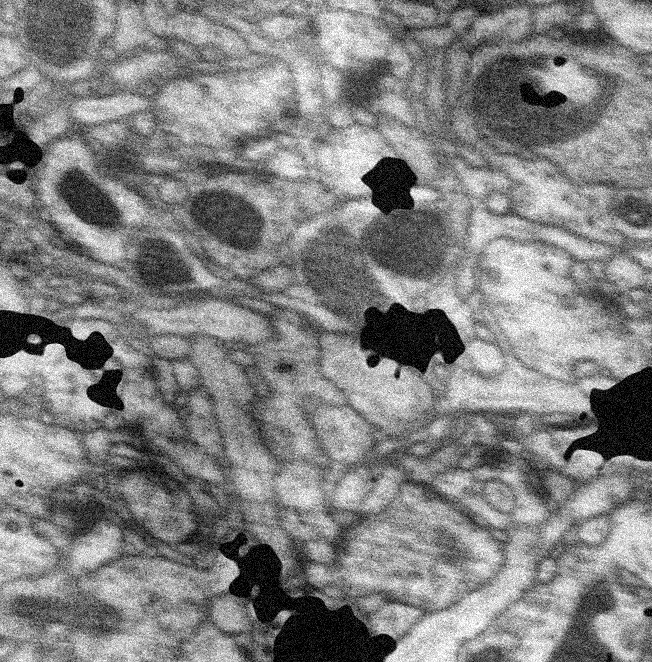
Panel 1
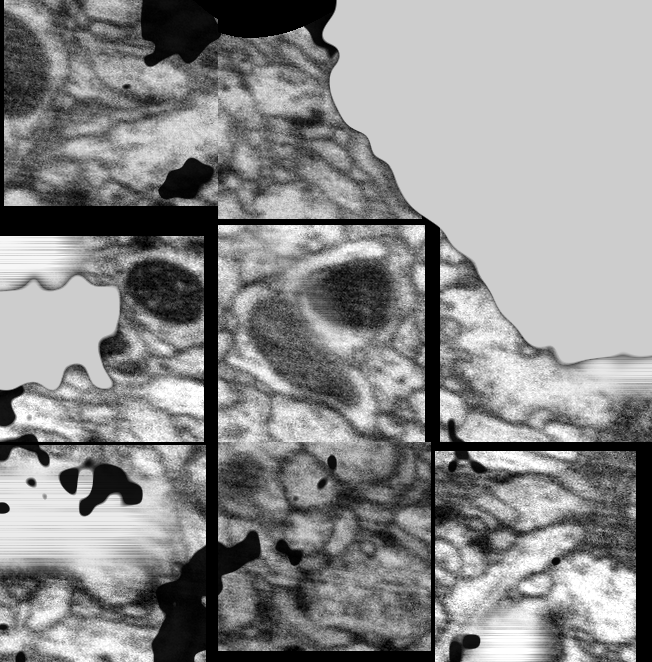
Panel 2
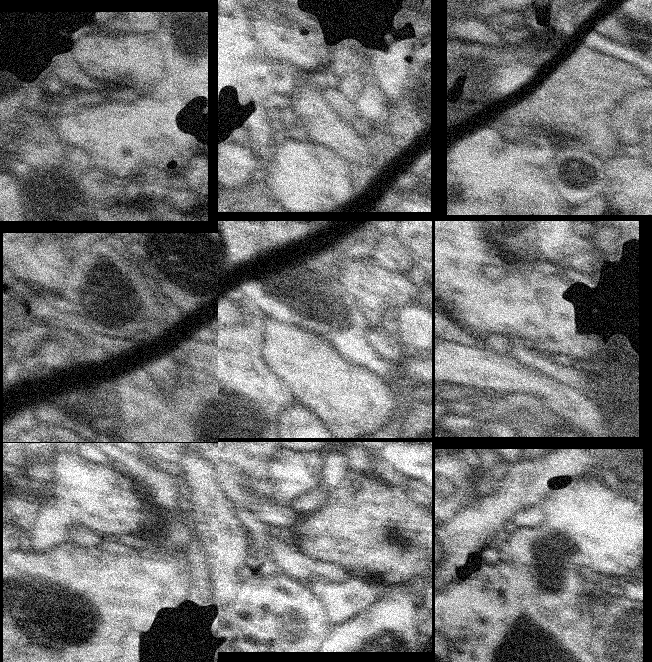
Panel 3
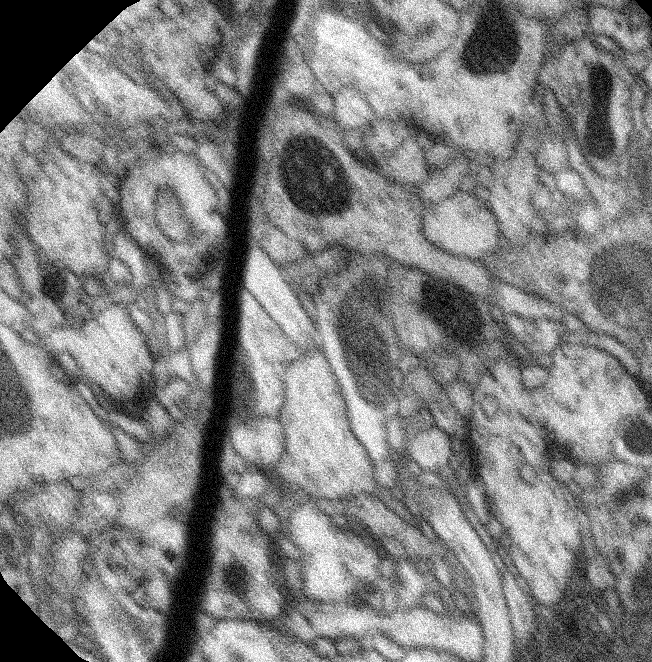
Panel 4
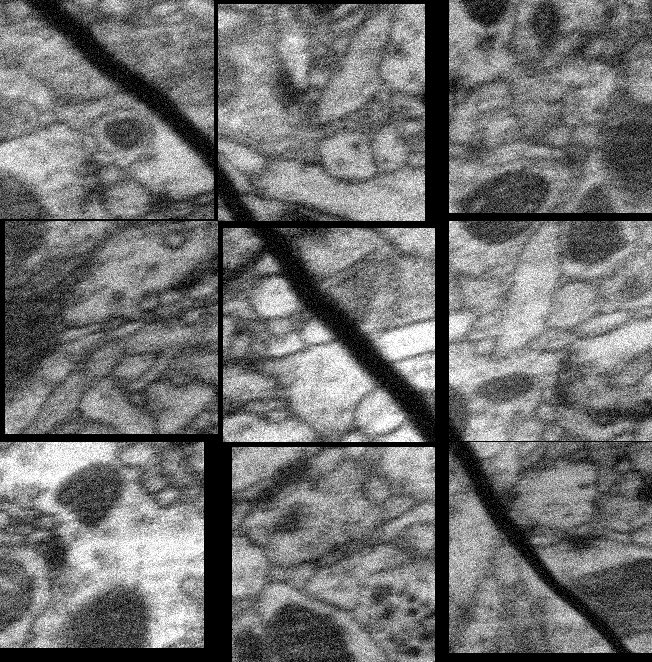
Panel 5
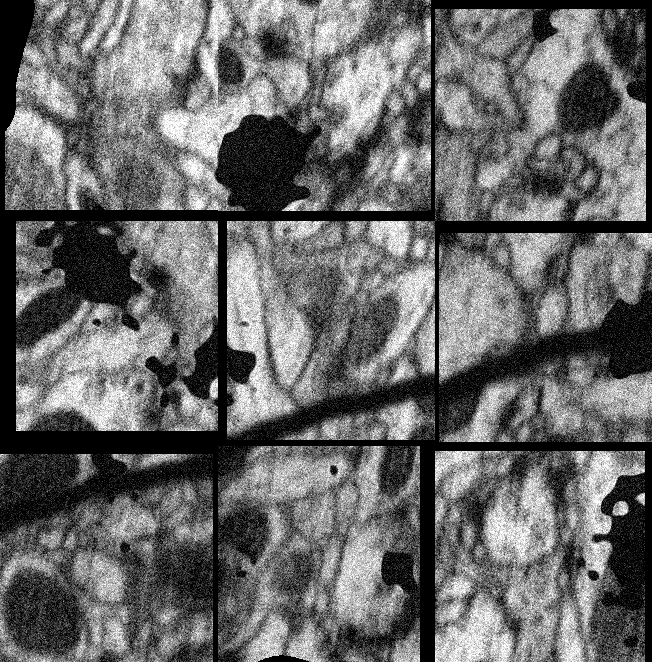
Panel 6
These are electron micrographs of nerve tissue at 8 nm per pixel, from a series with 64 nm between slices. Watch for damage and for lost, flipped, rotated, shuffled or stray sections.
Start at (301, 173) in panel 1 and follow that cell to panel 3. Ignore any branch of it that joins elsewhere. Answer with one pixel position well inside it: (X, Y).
(233, 165)

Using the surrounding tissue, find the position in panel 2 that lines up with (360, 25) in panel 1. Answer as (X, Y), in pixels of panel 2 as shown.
(292, 76)

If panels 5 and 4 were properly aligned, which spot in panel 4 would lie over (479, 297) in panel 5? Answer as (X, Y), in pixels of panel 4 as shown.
(265, 247)

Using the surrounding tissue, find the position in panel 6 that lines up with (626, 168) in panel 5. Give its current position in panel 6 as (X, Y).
(200, 564)

